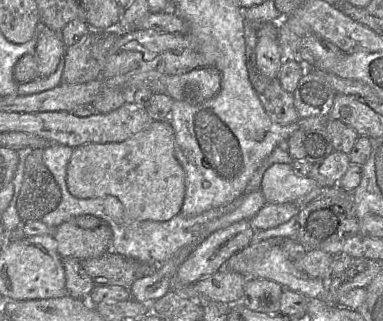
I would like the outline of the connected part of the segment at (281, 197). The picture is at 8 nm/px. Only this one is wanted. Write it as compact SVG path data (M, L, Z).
M275 163L264 172L260 189L267 203L284 204L300 201L316 187L316 180L297 174L291 164Z

